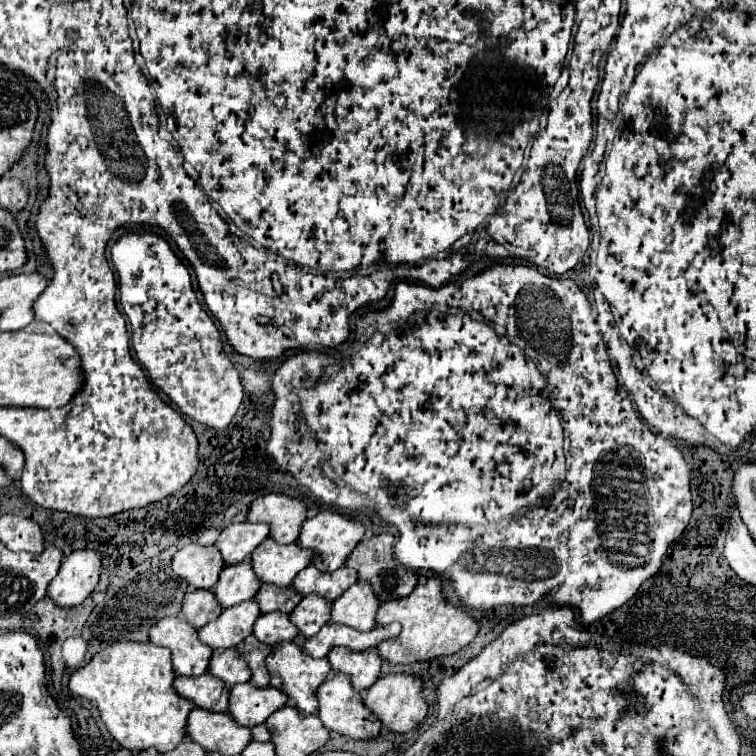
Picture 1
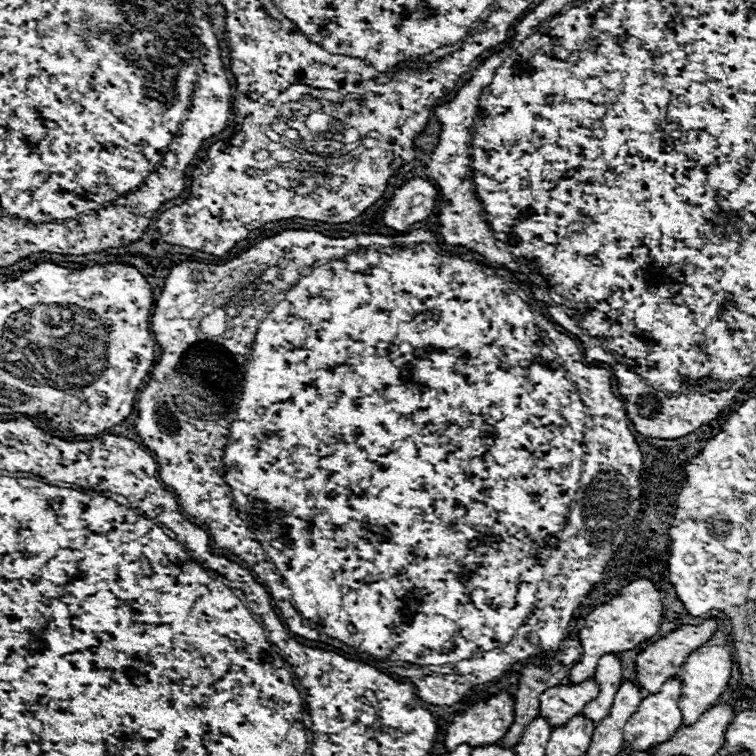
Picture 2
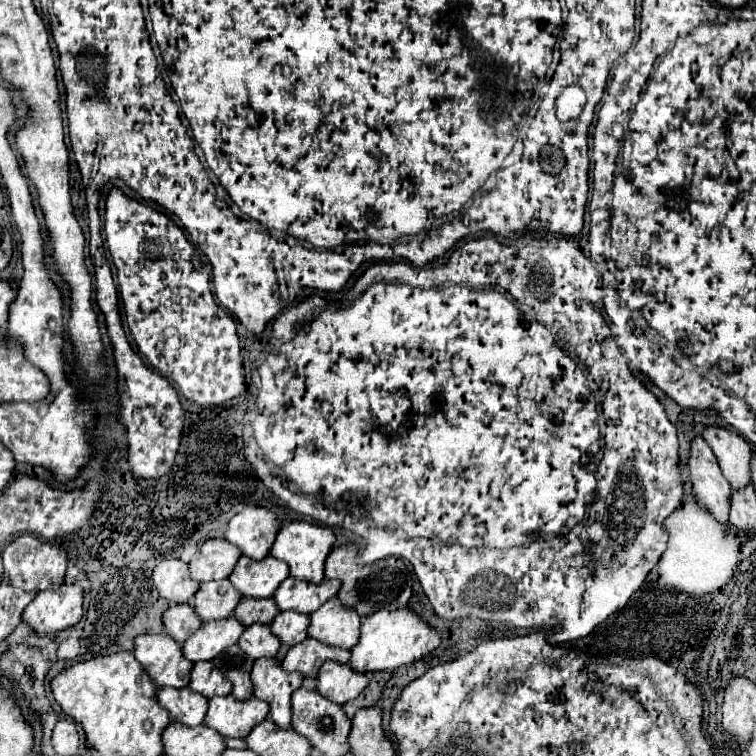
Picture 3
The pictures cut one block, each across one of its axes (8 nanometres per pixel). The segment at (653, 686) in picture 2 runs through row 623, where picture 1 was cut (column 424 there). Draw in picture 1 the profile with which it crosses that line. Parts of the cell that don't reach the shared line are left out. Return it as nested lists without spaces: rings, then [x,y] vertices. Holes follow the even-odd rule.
[[[388,674],[388,676],[376,680],[376,684],[370,686],[370,690],[366,690],[364,706],[380,718],[382,728],[396,732],[396,734],[410,732],[424,720],[424,716],[428,712],[428,704],[420,696],[420,690],[422,690],[420,678],[404,676],[404,674]]]

